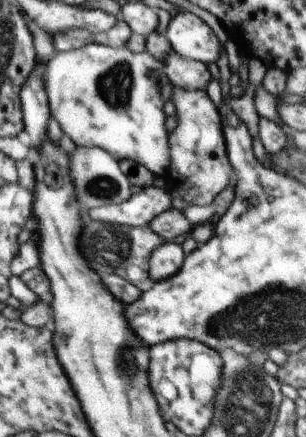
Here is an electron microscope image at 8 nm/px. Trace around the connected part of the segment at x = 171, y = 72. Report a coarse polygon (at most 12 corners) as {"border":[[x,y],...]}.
{"border":[[173,52],[165,62],[170,82],[187,91],[206,91],[207,64]]}

